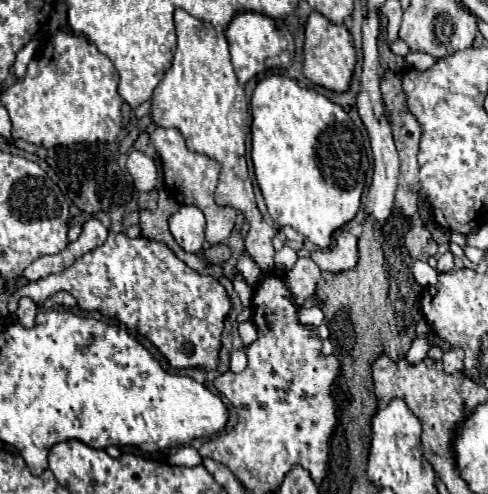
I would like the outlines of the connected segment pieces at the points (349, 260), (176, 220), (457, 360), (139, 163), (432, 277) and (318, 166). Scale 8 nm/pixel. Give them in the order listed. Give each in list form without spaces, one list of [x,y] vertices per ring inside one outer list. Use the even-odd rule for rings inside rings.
[[[338,230],[334,234],[334,244],[328,250],[310,252],[310,258],[320,266],[320,270],[328,272],[350,270],[358,262],[356,236],[352,236],[348,230]]]
[[[180,206],[180,210],[170,216],[170,232],[176,242],[192,254],[198,254],[204,244],[204,214],[196,206]]]
[[[452,348],[452,350],[444,352],[444,358],[442,358],[444,372],[454,374],[454,372],[462,370],[462,358],[464,358],[464,350],[462,348]]]
[[[136,150],[130,152],[130,174],[134,178],[138,192],[160,190],[160,186],[162,186],[154,160],[142,152],[136,152]]]
[[[416,260],[414,266],[412,266],[412,274],[416,278],[416,282],[426,288],[426,286],[434,286],[436,284],[436,278],[438,278],[438,272],[434,268],[430,268],[428,262],[422,262],[422,260]]]
[[[286,74],[262,78],[252,92],[252,162],[272,220],[280,226],[292,226],[318,248],[328,248],[332,232],[352,220],[360,208],[360,194],[368,170],[360,130],[354,128],[342,106],[312,88],[300,88]]]

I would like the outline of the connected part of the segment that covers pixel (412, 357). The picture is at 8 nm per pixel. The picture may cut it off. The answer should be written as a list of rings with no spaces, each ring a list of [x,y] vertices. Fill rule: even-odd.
[[[416,336],[416,340],[412,342],[412,348],[408,350],[408,360],[410,362],[420,362],[430,350],[430,344],[428,344],[428,338],[426,336]]]

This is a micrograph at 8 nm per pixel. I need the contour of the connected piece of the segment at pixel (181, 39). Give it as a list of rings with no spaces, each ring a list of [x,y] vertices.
[[[178,8],[174,12],[174,24],[176,24],[176,38],[178,38],[174,60],[172,60],[172,66],[168,68],[168,72],[164,74],[162,82],[156,86],[156,90],[152,94],[150,116],[152,116],[152,120],[154,120],[156,126],[178,128],[180,134],[186,140],[188,150],[198,152],[198,154],[206,154],[206,156],[210,156],[210,158],[214,158],[214,160],[220,162],[222,170],[220,170],[220,180],[218,180],[218,188],[216,188],[216,202],[220,206],[232,206],[232,208],[244,212],[244,216],[250,222],[250,256],[262,268],[262,272],[270,272],[274,268],[274,260],[272,260],[274,258],[272,238],[274,238],[276,232],[274,232],[274,228],[268,222],[262,220],[262,214],[258,212],[258,208],[254,204],[252,181],[250,176],[248,176],[246,161],[246,139],[250,124],[249,99],[244,94],[244,88],[238,84],[236,74],[232,70],[226,36],[220,34],[220,32],[216,32],[212,24],[190,16],[182,8]]]

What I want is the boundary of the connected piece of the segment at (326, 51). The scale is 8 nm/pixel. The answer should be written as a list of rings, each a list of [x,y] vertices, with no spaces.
[[[312,12],[308,16],[304,32],[304,76],[312,84],[324,86],[334,92],[344,92],[348,90],[354,64],[356,64],[356,52],[348,28],[344,24],[330,22],[320,12]]]

